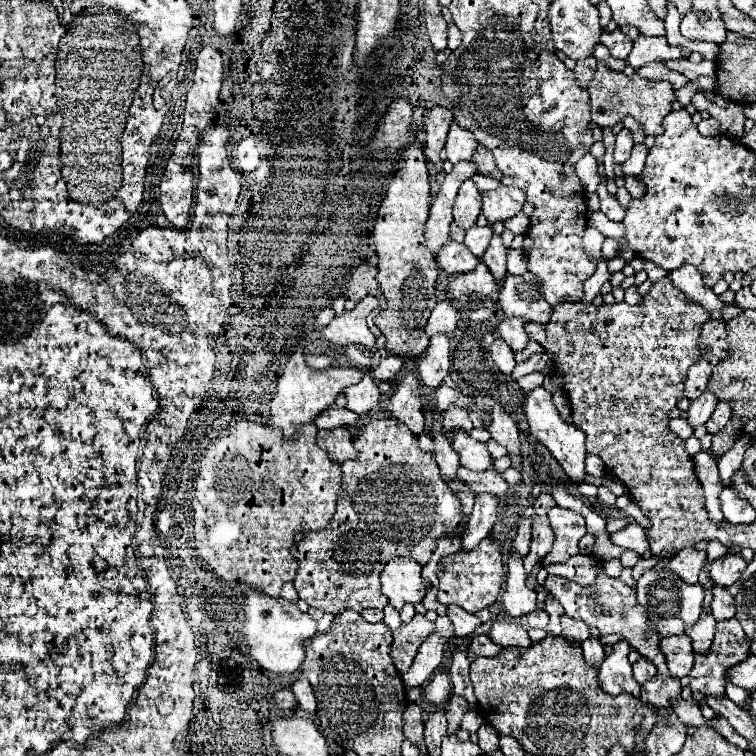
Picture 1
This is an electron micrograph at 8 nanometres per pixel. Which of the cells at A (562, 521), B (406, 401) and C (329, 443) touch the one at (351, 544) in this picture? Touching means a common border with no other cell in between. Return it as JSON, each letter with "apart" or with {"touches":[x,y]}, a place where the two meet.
{"A":"apart","B":{"touches":[403,423]},"C":{"touches":[357,452]}}

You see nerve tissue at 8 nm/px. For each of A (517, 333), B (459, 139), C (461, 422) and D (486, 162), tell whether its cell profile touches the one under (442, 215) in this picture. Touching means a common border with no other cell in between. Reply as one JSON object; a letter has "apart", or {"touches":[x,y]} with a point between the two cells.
{"A":"apart","B":{"touches":[463,160]},"C":"apart","D":{"touches":[476,166]}}

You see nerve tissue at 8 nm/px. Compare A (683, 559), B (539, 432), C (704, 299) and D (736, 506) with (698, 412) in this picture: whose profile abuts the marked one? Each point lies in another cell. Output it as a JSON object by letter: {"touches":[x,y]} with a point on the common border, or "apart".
{"A":"apart","B":"apart","C":"apart","D":"apart"}

